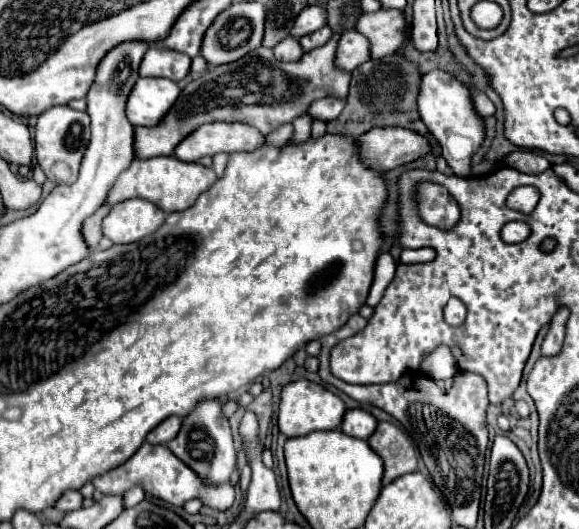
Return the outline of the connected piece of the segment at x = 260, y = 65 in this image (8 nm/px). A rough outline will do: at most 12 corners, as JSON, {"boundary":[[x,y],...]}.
{"boundary":[[340,35],[294,63],[260,47],[190,81],[136,159],[172,155],[204,123],[268,135],[324,97],[346,99]]}

